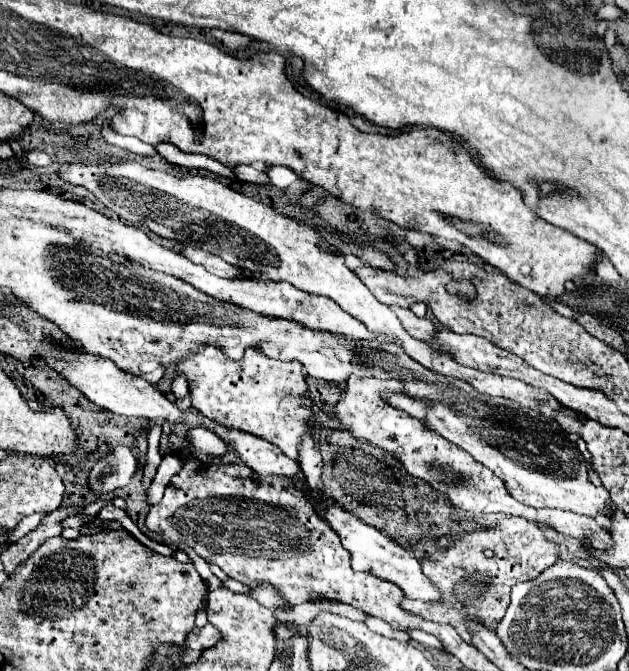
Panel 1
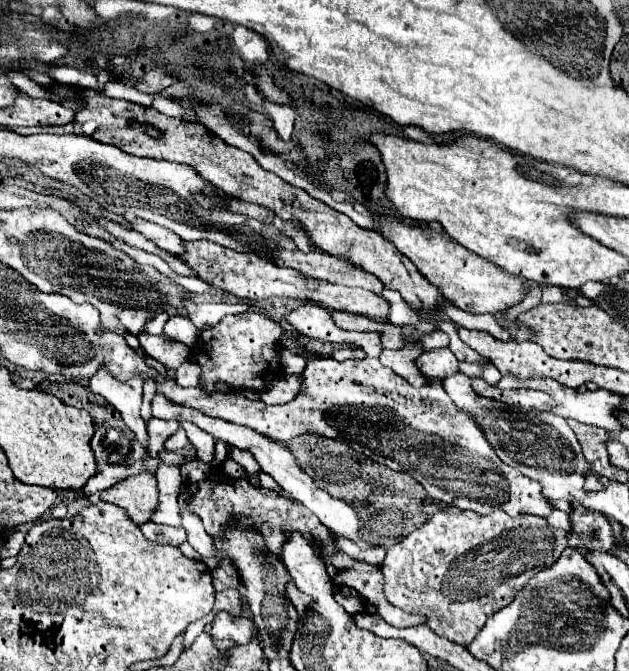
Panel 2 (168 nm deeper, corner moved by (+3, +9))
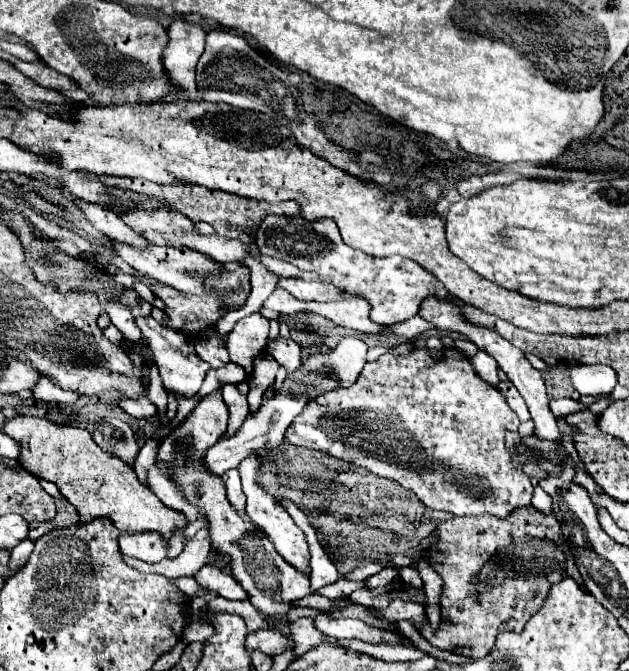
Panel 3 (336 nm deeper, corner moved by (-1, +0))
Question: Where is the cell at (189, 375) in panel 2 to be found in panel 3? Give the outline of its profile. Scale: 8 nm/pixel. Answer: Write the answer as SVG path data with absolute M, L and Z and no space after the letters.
M152 316L148 318L136 318L134 320L136 326L140 328L142 332L142 338L148 342L150 350L152 350L152 356L154 356L154 362L160 370L160 378L162 378L162 384L164 384L164 390L168 392L167 403L167 417L172 421L177 410L175 407L171 407L171 404L176 404L176 396L184 396L184 398L192 398L198 394L202 382L204 382L204 376L206 372L210 370L210 364L204 362L198 354L196 354L196 348L194 344L186 338L186 336L180 336L178 332L172 332L164 326L160 326Z

